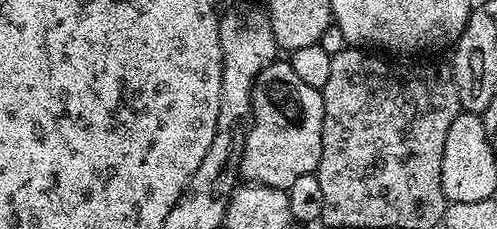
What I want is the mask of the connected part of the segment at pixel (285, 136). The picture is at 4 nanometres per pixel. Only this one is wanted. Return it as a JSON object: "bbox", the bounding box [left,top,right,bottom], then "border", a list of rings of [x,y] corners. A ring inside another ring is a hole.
{"bbox":[237,59,323,189],"border":[[[276,59],[271,64],[264,67],[262,71],[255,77],[255,82],[251,85],[251,115],[249,118],[249,124],[251,124],[251,130],[247,133],[247,138],[242,138],[241,152],[237,157],[237,169],[239,165],[239,173],[243,176],[244,182],[253,185],[268,185],[274,189],[288,189],[292,183],[297,179],[301,179],[301,175],[309,175],[315,173],[319,167],[319,160],[321,159],[321,131],[323,130],[323,95],[320,90],[309,87],[301,80],[293,71],[293,67],[286,60]]]}

